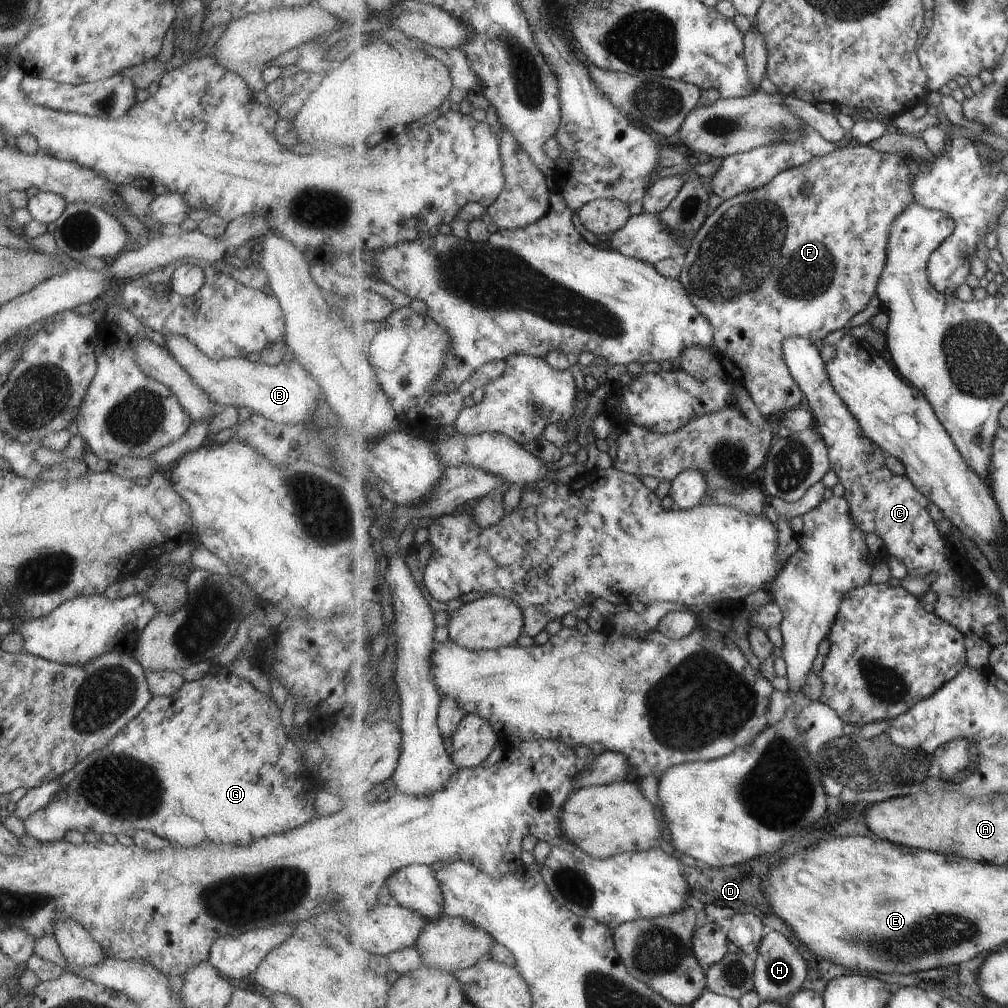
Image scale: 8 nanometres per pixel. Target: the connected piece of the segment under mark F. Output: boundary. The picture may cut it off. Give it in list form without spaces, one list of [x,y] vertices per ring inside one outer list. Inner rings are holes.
[[[861,144],[848,148],[843,147],[831,154],[814,158],[799,168],[795,167],[782,172],[763,188],[727,199],[710,213],[701,228],[697,230],[697,234],[691,238],[687,254],[683,256],[683,270],[678,279],[685,285],[692,303],[709,318],[713,325],[715,329],[714,343],[718,348],[716,354],[724,364],[726,372],[747,390],[764,418],[774,418],[775,415],[791,411],[792,408],[803,402],[803,398],[806,398],[790,368],[782,361],[785,340],[795,336],[805,337],[819,343],[829,332],[835,332],[843,326],[848,326],[847,322],[855,314],[865,310],[869,306],[871,298],[878,294],[878,284],[888,263],[888,242],[890,241],[892,224],[898,216],[901,216],[901,213],[904,213],[916,202],[912,189],[912,178],[907,158],[903,154],[879,152],[873,150],[871,146]],[[807,183],[812,184],[812,191],[804,191]]]

